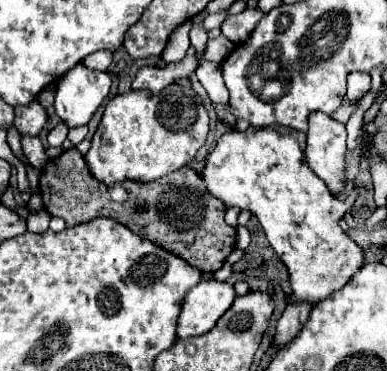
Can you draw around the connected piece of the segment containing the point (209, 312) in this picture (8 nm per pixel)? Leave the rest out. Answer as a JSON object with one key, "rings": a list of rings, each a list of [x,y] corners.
{"rings":[[[214,278],[202,280],[184,298],[178,318],[178,338],[206,334],[232,306],[234,298],[236,290],[230,282],[218,282]]]}

